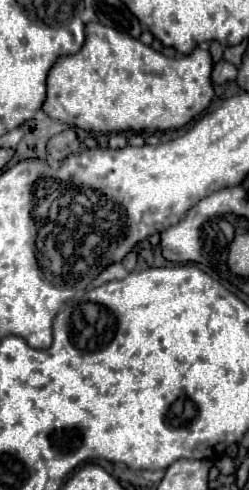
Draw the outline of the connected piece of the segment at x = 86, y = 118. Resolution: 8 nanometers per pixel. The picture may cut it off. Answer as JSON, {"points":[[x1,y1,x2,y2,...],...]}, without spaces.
{"points":[[86,23,86,43,76,55,60,57,48,73,44,111,62,123,94,133,142,133,180,129,214,99,214,61,210,51,194,49,184,57,164,57,122,31]]}

